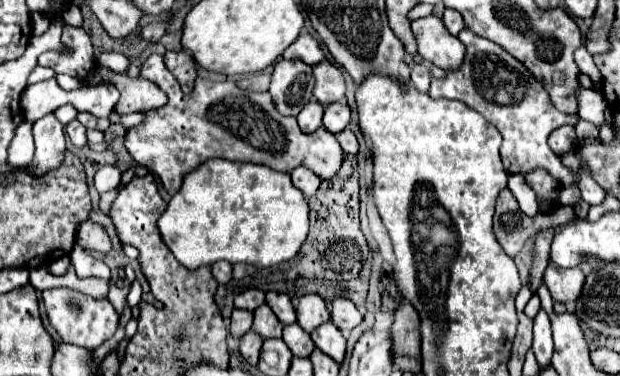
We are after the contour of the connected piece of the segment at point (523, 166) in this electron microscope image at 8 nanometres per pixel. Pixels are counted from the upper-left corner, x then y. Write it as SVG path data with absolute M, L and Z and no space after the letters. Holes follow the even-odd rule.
M461 30L459 40L467 48L465 62L459 70L447 72L441 80L431 80L431 98L449 98L449 100L461 100L469 108L483 114L487 122L491 122L503 136L501 144L501 160L505 164L505 170L509 174L525 174L533 168L545 168L555 176L561 184L571 184L573 176L567 168L563 168L559 156L551 152L547 138L549 134L563 126L571 124L575 126L575 114L563 114L559 112L545 92L543 84L523 68L521 62L517 62L513 56L509 56L501 46L493 44L491 40L475 36L471 30ZM523 84L525 92L523 98L517 98L515 90Z

